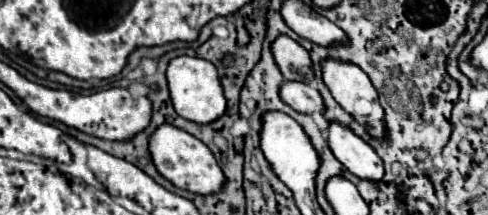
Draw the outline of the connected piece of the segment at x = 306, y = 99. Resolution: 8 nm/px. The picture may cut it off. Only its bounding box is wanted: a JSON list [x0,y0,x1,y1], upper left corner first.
[280,81,326,115]

